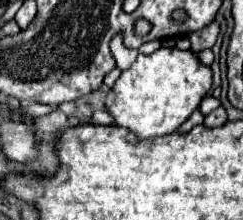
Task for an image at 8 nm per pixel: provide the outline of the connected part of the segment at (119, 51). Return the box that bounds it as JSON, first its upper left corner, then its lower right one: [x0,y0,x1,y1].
[111,35,139,71]

